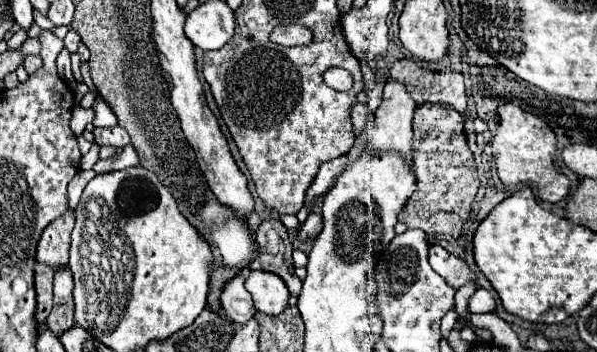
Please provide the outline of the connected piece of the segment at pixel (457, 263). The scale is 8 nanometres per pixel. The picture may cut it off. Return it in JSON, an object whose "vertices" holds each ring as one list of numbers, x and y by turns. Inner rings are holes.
{"vertices":[[430,245,428,251,429,263,434,271,437,271,451,287,459,289,469,279,475,279,475,275,469,271,463,259,447,253,439,245]]}

